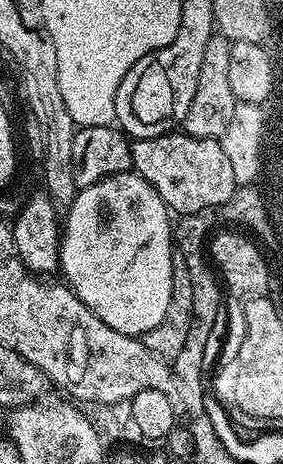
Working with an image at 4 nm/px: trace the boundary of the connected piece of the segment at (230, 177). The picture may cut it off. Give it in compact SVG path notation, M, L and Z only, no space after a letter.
M176 131L155 137L152 141L136 140L131 151L131 164L138 176L144 177L149 185L163 194L164 206L179 215L202 214L203 209L218 210L237 188L235 165L223 144L222 140L214 137L190 137Z

